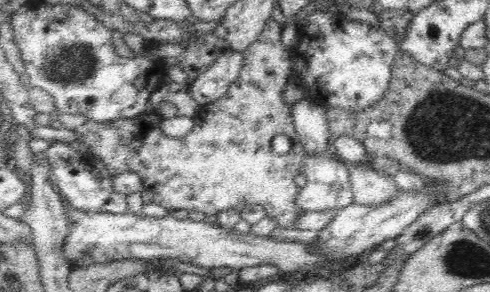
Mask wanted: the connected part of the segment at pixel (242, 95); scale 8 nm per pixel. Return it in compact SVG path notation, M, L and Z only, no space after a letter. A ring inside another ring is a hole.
M272 17L267 20L259 38L243 52L244 63L237 80L223 98L199 106L192 117L193 130L187 136L169 138L158 126L162 120L161 115L148 111L133 118L121 118L101 124L87 119L84 125L73 130L79 134L77 141L89 146L91 154L101 158L111 176L135 171L143 179L143 189L153 193L153 202L167 210L188 210L217 215L223 210L241 211L246 204L261 204L266 210L266 215L276 221L276 227L294 228L294 220L303 213L295 204L300 189L295 184L295 176L301 172L301 160L306 152L291 119L291 105L283 101L285 88L293 82L293 63L290 51L283 46L282 30L283 27ZM140 120L150 123L150 128L141 128ZM277 134L285 134L292 140L292 146L285 154L279 155L271 149L271 140Z

